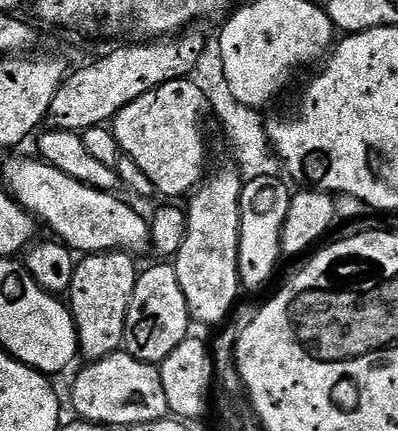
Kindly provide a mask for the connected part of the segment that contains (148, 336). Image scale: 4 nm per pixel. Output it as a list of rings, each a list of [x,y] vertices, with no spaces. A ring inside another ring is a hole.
[[[172,264],[152,266],[141,273],[136,280],[134,296],[130,300],[130,308],[126,316],[126,332],[124,333],[123,349],[130,356],[143,362],[159,364],[189,337],[190,317],[186,297],[178,284],[178,276]]]

